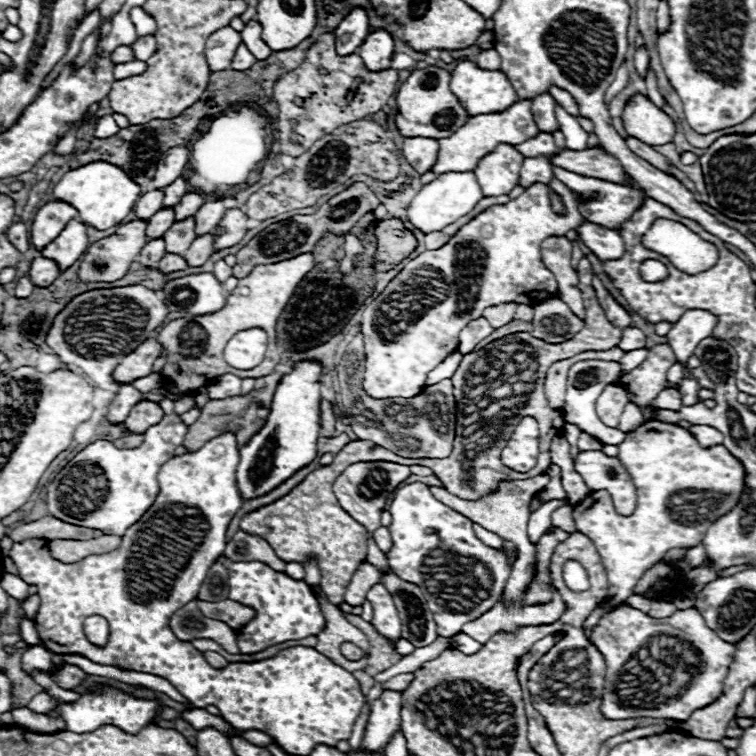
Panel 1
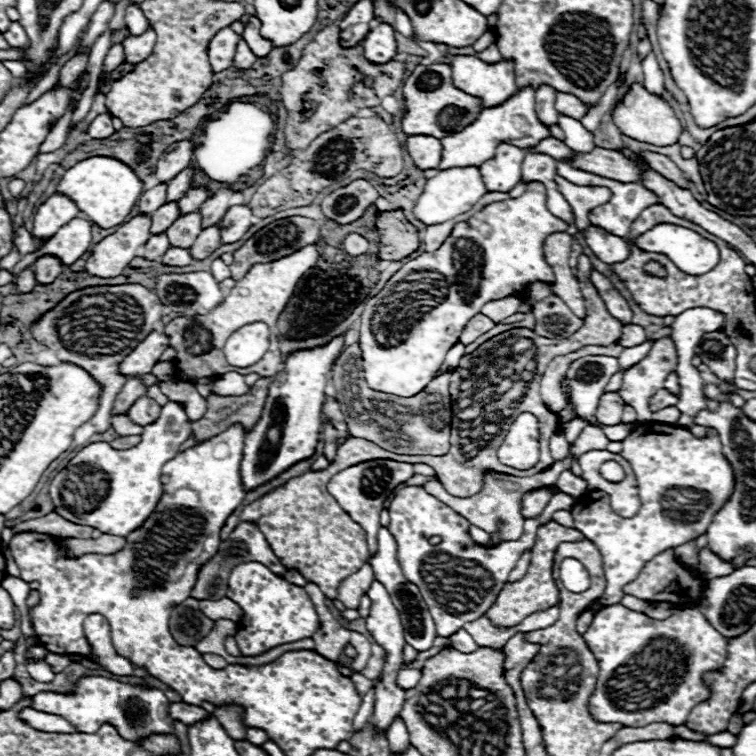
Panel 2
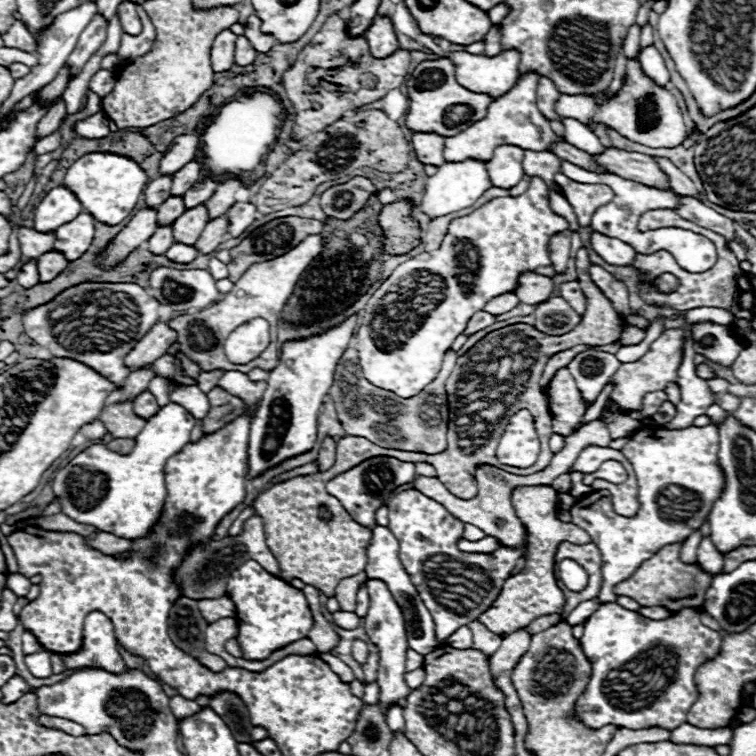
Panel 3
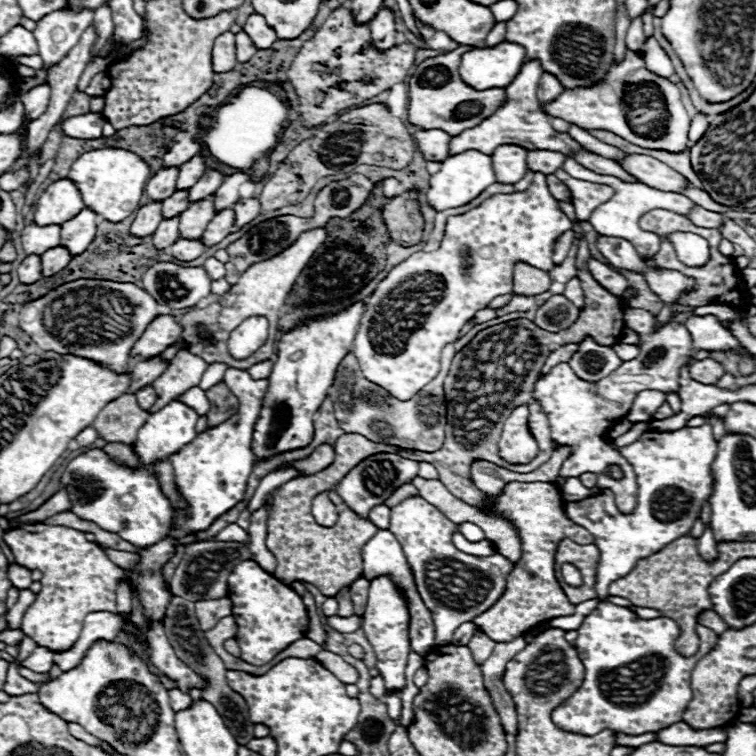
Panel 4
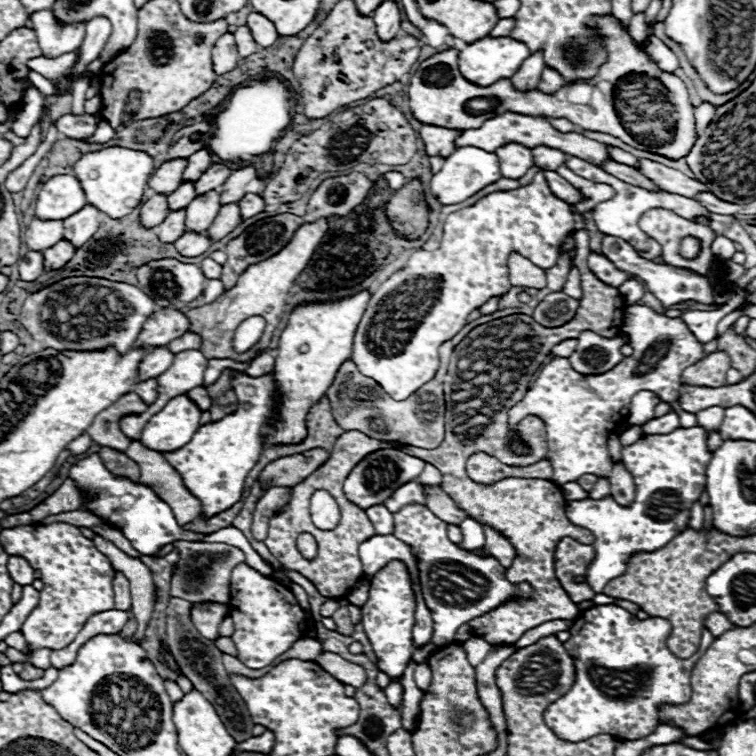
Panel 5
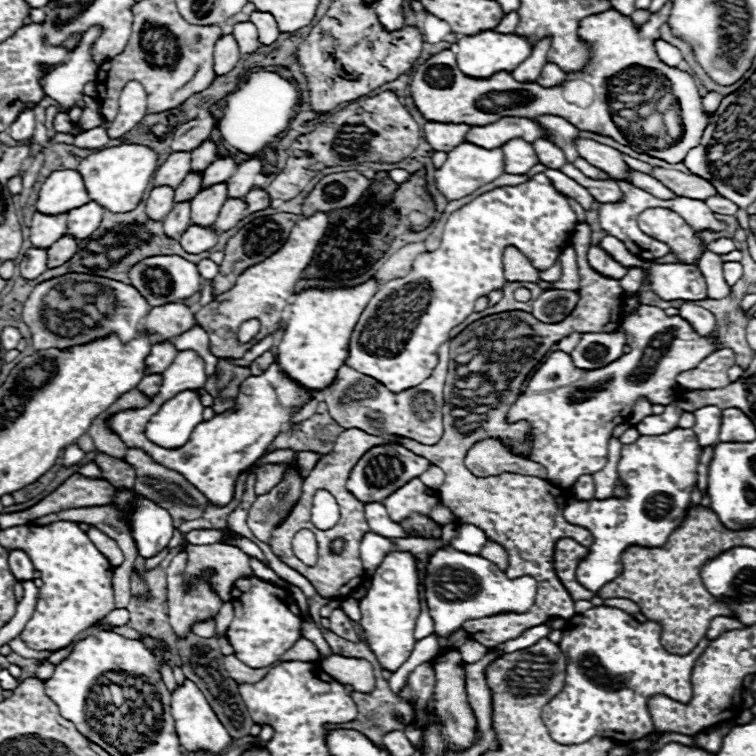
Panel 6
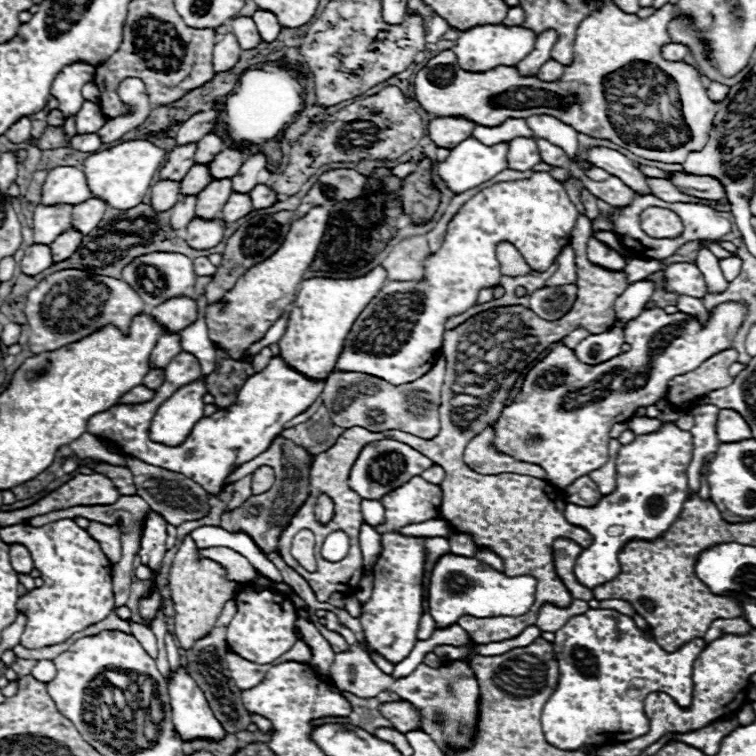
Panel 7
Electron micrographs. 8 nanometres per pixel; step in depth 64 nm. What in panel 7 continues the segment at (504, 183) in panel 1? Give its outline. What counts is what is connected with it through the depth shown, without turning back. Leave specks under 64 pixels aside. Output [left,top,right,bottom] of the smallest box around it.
[508,138,540,172]

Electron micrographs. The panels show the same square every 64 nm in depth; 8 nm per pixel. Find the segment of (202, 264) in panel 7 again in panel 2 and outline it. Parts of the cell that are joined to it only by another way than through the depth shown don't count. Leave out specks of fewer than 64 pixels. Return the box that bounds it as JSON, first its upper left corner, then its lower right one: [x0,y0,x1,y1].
[210,258,230,282]

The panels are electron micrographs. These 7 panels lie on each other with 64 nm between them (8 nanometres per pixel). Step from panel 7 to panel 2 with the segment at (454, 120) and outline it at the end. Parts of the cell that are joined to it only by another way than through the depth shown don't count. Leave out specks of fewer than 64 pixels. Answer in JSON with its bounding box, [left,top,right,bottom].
[406,134,442,170]

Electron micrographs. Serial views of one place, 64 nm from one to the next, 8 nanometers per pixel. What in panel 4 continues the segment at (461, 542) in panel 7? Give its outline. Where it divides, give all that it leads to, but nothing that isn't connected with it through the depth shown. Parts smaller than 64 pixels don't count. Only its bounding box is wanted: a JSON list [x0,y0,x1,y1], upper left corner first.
[458,522,482,542]

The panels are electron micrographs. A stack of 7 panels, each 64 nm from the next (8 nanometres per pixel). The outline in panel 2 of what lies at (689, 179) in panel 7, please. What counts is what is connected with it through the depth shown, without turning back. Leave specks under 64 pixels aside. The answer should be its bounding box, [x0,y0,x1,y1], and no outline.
[570,148,640,182]

